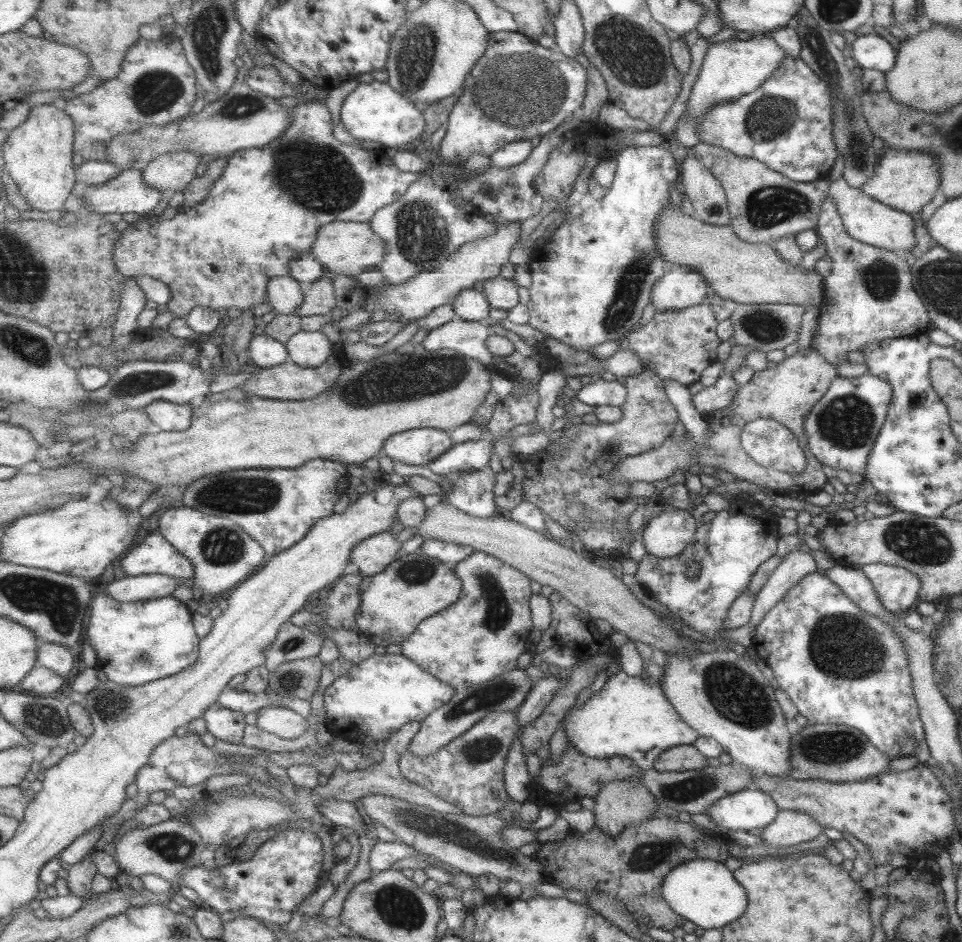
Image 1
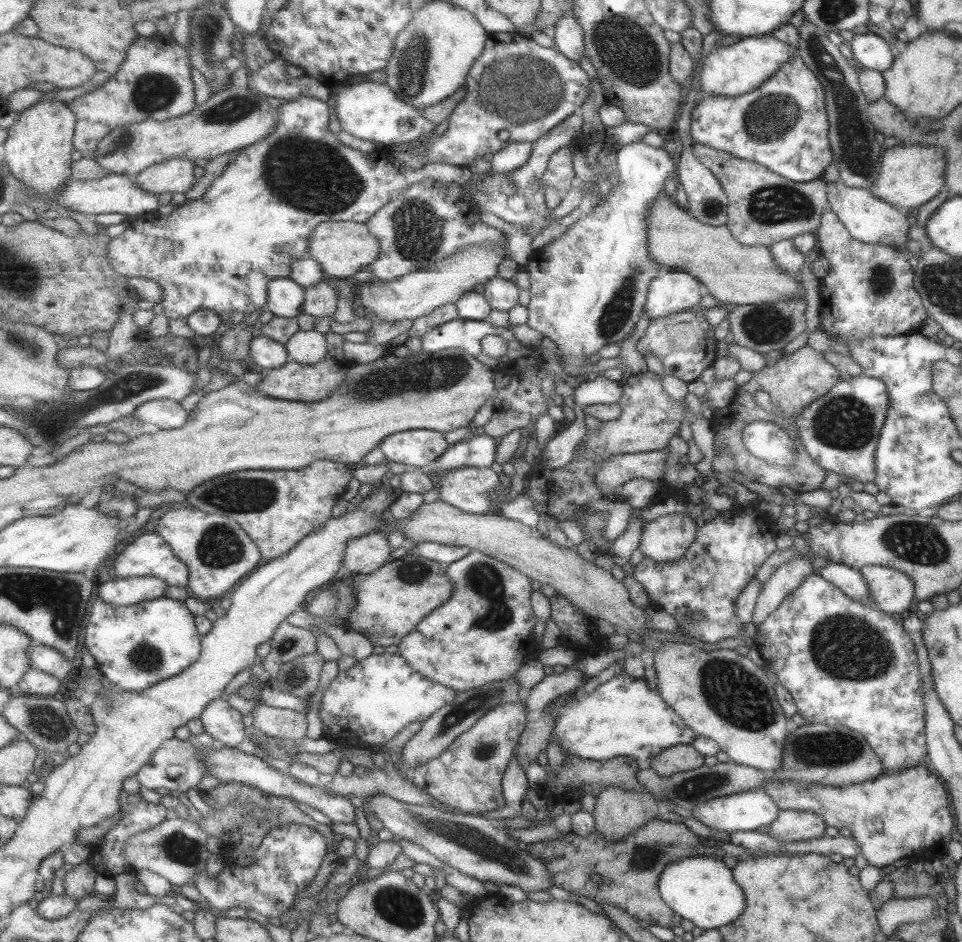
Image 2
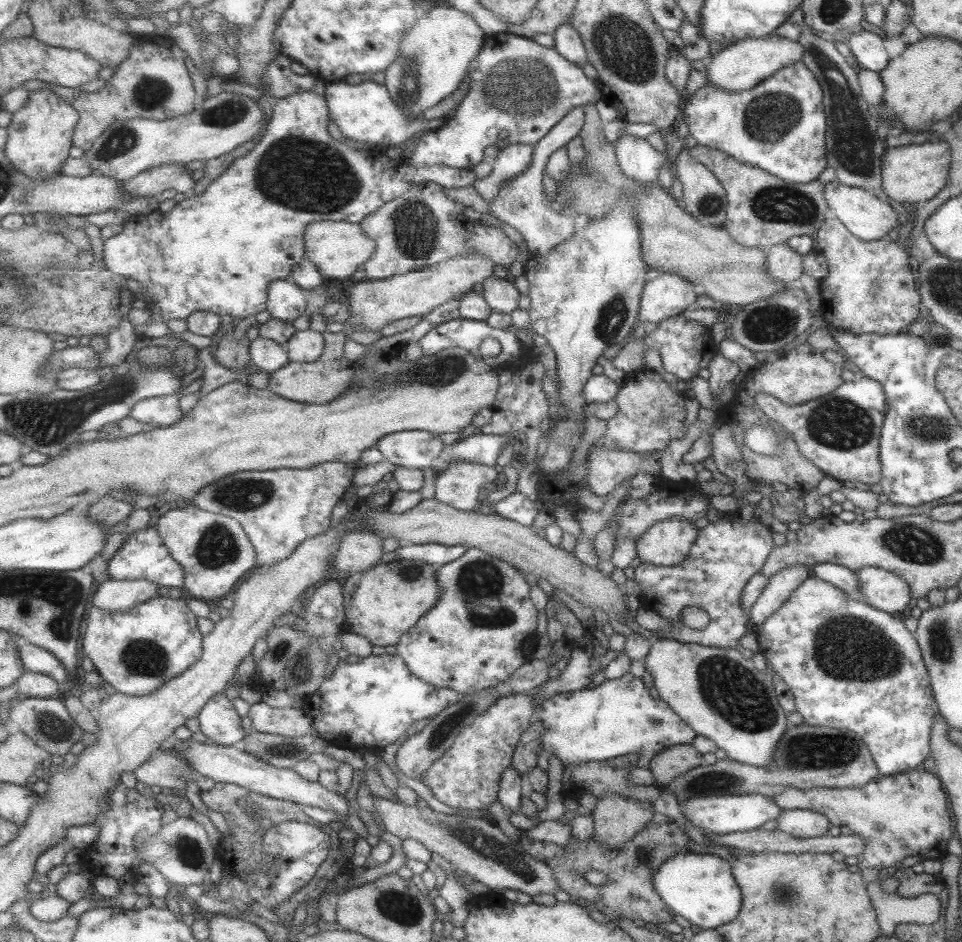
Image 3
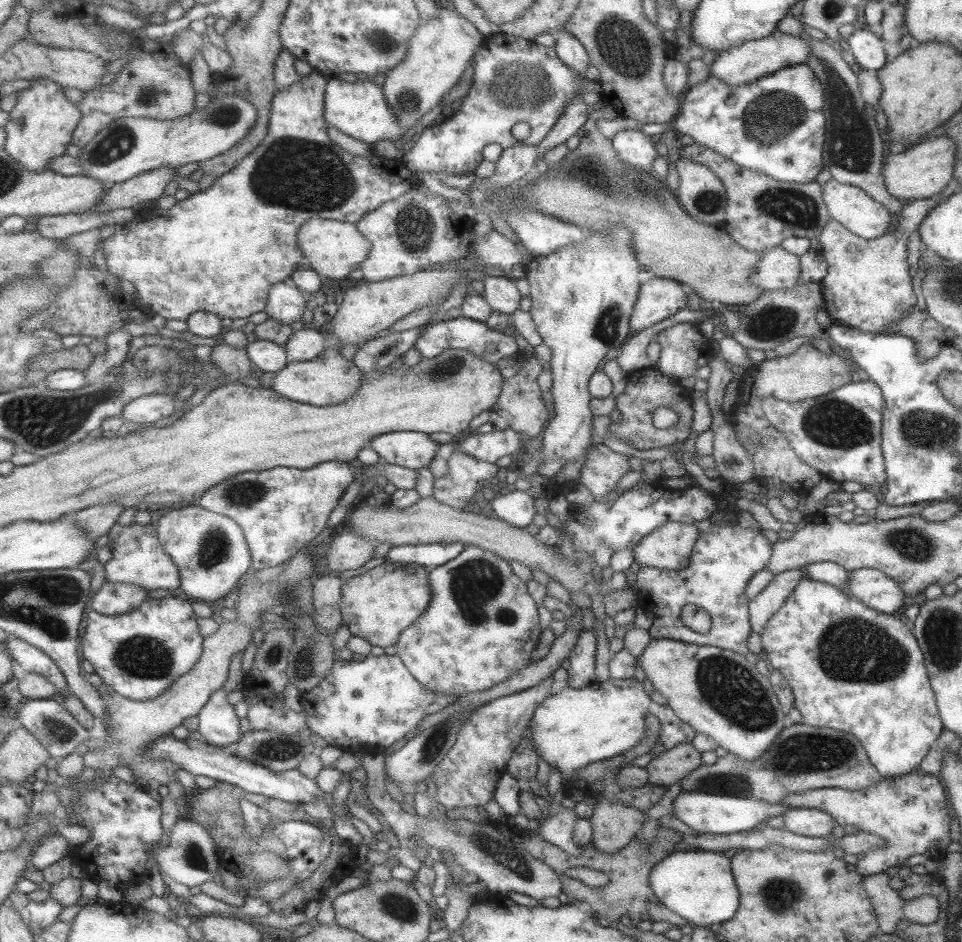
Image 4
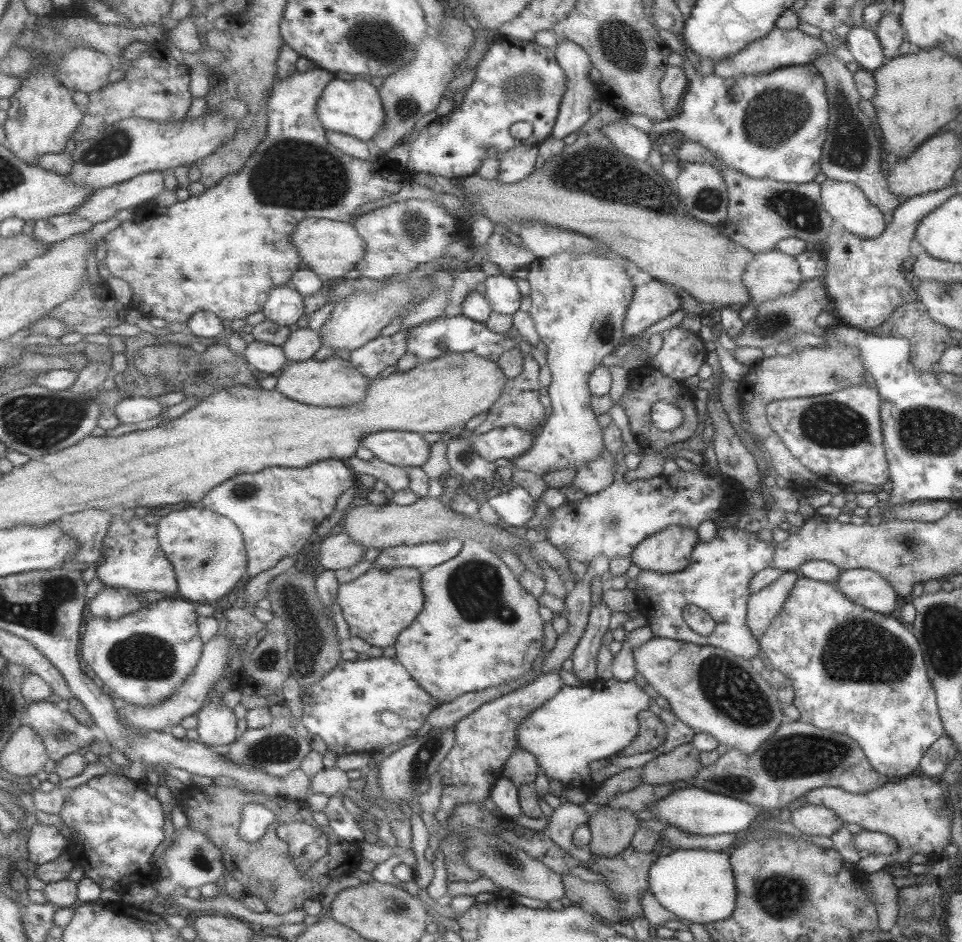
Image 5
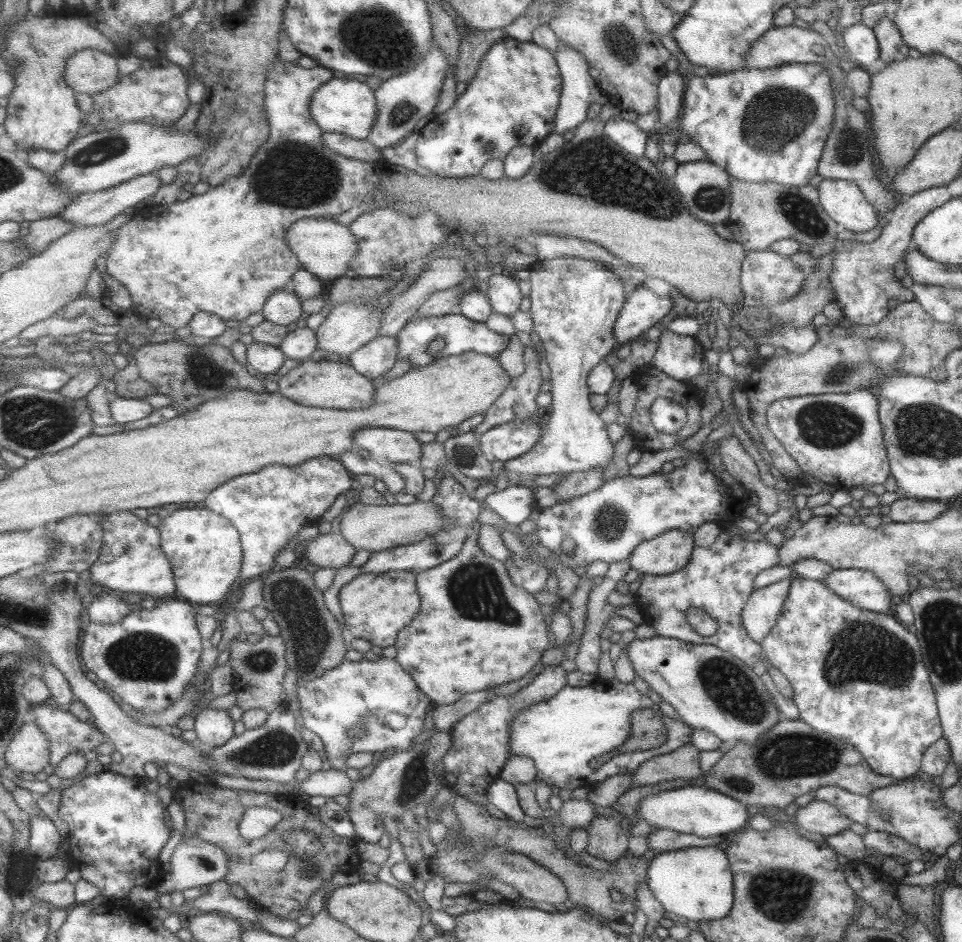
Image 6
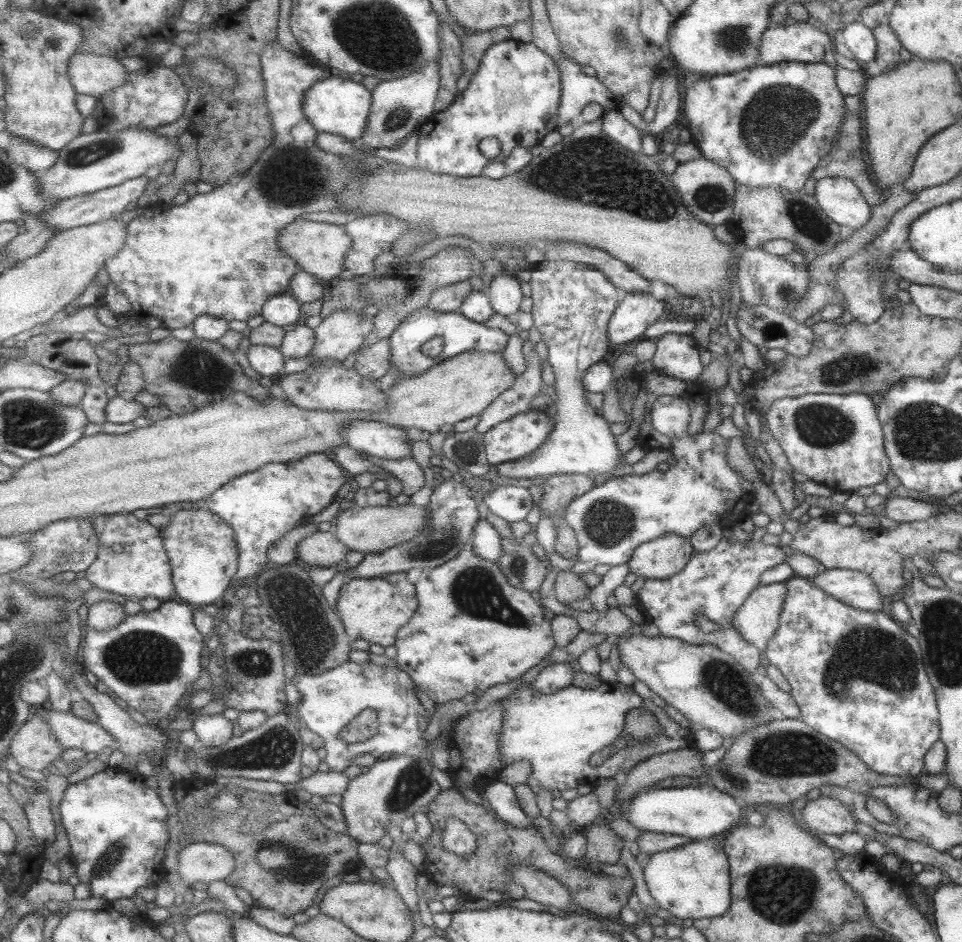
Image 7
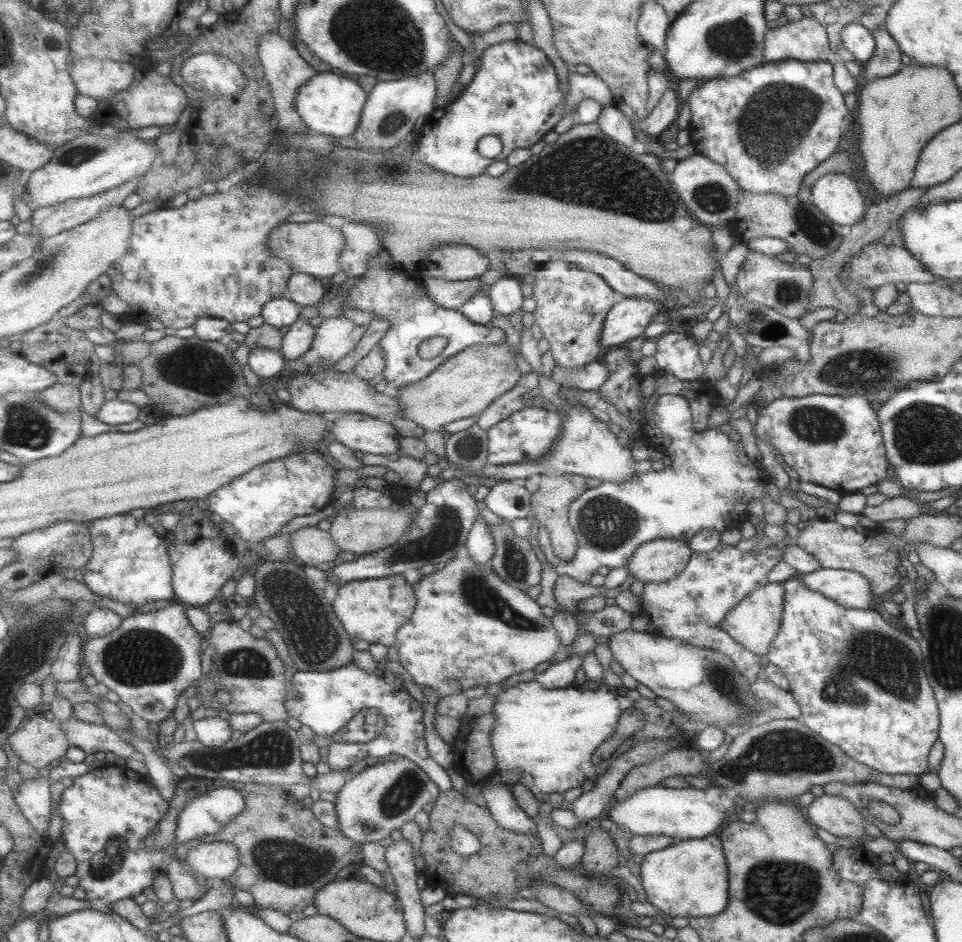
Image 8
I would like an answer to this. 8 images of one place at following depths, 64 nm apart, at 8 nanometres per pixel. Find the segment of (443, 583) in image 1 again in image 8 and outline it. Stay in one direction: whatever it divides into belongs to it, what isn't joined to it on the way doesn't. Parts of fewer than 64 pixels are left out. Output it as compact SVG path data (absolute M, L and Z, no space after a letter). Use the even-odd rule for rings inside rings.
M395 574L385 578L349 582L340 587L332 604L354 641L365 640L370 644L395 647L399 629L412 619L418 607L418 598L415 585L409 584L402 575Z

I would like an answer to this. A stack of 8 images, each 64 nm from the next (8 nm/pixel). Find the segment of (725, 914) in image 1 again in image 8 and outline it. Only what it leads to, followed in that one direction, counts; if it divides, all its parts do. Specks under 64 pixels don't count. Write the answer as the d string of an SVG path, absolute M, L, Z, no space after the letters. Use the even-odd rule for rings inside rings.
M720 837L683 839L643 855L638 864L639 881L646 901L663 915L685 918L714 916L727 904L727 866Z

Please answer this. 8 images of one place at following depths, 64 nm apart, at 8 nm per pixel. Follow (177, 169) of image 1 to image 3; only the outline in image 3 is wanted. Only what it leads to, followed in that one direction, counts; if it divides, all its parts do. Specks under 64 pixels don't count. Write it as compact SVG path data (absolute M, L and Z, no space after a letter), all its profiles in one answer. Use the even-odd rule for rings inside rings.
M163 164L143 172L129 182L125 181L123 187L132 196L143 198L159 198L161 192L169 189L185 196L193 196L198 185L191 174L185 164Z

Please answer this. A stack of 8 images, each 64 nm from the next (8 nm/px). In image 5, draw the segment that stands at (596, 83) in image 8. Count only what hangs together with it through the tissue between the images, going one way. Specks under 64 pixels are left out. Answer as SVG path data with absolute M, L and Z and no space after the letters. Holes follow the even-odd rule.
M561 40L556 53L559 65L570 78L570 89L563 97L558 122L549 139L562 139L571 132L578 132L590 118L589 104L599 100L599 96L595 96L595 83L589 80L592 65L583 48L577 42Z

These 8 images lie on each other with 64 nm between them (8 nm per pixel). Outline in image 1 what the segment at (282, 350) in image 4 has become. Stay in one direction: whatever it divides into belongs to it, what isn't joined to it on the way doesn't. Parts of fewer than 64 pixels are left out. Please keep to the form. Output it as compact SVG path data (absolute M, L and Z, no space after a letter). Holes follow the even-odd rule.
M264 332L257 335L250 344L251 358L263 369L289 362L290 352L287 345Z

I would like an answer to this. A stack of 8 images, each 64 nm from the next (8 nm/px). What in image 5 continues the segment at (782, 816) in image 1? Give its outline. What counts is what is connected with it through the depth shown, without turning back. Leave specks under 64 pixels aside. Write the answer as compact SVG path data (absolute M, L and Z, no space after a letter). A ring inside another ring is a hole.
M806 804L790 812L788 822L803 834L830 837L844 822L823 806Z

